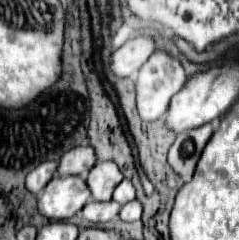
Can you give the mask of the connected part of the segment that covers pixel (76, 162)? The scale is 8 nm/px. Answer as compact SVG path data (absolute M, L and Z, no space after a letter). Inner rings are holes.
M82 146L82 148L72 148L68 150L58 164L58 174L60 176L84 176L92 166L96 164L96 156L94 150L90 146Z

